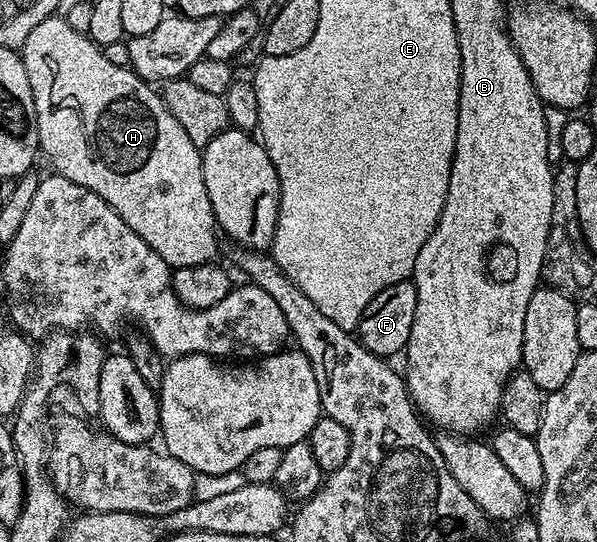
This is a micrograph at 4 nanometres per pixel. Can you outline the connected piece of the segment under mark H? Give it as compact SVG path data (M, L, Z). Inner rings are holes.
M64 16L42 20L38 28L31 30L24 37L22 57L34 96L40 149L43 157L52 161L51 169L102 196L168 266L209 265L220 242L216 239L214 208L206 192L204 155L201 147L186 136L182 124L174 120L163 97L131 68L106 60L103 49L87 34L74 32Z

